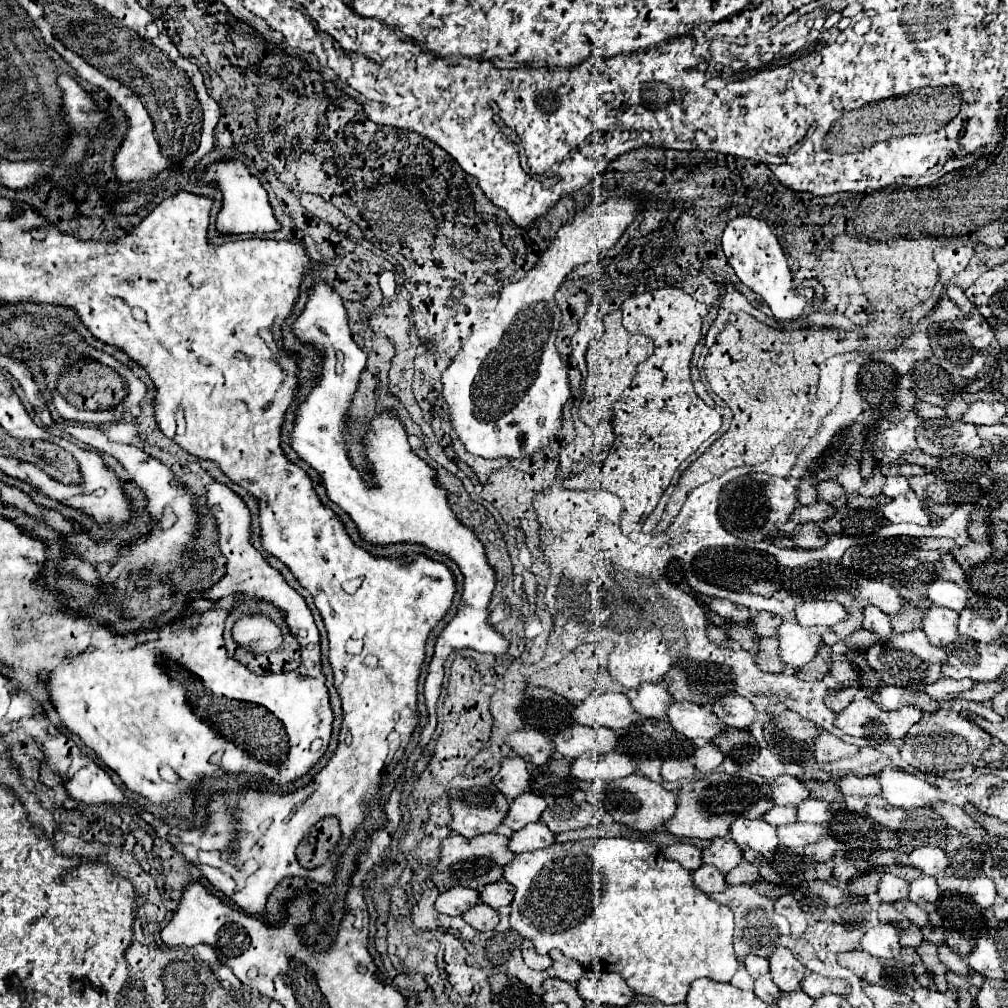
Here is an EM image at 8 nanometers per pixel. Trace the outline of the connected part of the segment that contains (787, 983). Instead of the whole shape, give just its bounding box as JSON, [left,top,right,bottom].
[769,948,807,992]

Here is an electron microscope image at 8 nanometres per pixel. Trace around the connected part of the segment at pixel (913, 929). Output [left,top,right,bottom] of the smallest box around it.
[901,926,923,948]

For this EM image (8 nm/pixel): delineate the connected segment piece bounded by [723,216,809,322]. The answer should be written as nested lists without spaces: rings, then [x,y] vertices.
[[[737,216],[735,220],[731,220],[723,232],[723,252],[729,264],[733,266],[735,274],[739,276],[739,280],[769,304],[777,320],[791,322],[797,320],[807,310],[809,304],[797,292],[783,248],[765,220],[751,218],[751,216]]]

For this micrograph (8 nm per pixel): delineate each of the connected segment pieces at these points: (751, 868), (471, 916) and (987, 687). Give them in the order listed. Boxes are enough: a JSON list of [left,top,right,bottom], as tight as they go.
[[727,860,761,886],[463,902,499,930],[959,680,1005,702]]

